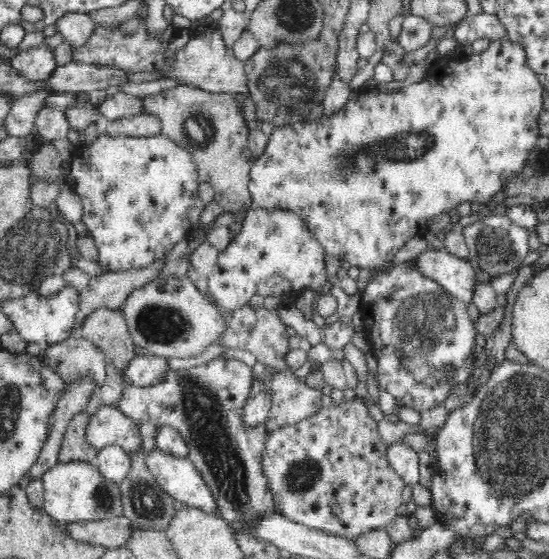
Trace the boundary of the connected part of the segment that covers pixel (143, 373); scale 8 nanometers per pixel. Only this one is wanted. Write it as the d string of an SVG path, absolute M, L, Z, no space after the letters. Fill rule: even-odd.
M138 356L130 358L119 369L125 384L150 386L164 380L168 369L164 358L158 356Z

